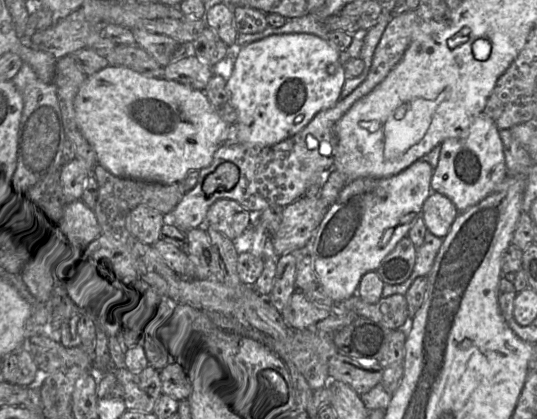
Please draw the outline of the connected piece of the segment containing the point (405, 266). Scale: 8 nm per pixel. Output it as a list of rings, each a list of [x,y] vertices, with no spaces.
[[[405,236],[383,258],[376,273],[385,284],[402,284],[412,274],[416,258],[417,247],[408,236]]]

